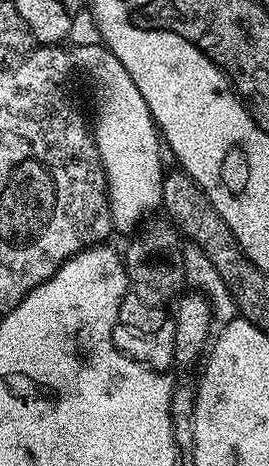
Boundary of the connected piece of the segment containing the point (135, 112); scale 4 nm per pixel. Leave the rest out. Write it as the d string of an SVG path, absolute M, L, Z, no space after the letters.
M102 42L84 47L76 46L73 51L73 63L78 74L80 71L91 82L91 103L95 106L93 134L107 182L107 200L111 210L112 228L116 232L134 232L148 216L160 210L163 201L161 189L165 166L163 167L163 159L159 156L159 147L161 151L159 129L149 113L149 105L145 105L145 97L141 97L141 89L133 85L133 77L129 77L125 65L121 65L121 61L117 61L114 53Z

